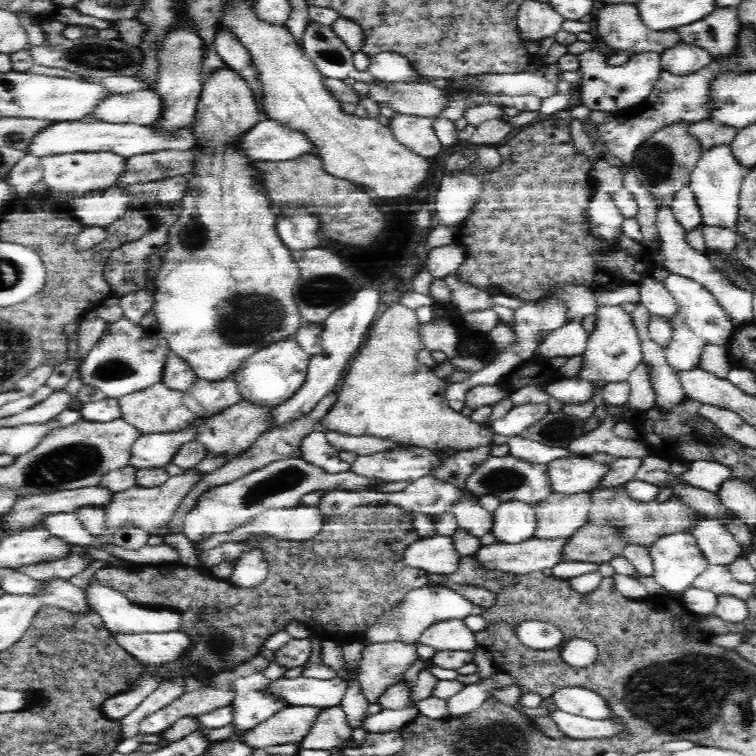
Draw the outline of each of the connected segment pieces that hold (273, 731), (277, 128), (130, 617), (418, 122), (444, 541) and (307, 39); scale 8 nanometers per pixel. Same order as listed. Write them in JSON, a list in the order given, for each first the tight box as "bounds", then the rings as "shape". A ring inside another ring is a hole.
[{"bounds":[212,705,338,749],"shape":[[[290,705],[248,730],[242,730],[229,738],[214,740],[212,745],[236,741],[253,749],[265,749],[267,746],[284,743],[296,745],[310,732],[318,717],[330,707],[338,706]]]},{"bounds":[242,119,316,160],"shape":[[[264,119],[244,136],[242,147],[254,160],[294,160],[316,151],[308,133],[276,119]]]},{"bounds":[80,578,179,632],"shape":[[[88,578],[84,586],[80,586],[80,591],[84,593],[84,603],[102,617],[104,626],[110,631],[118,632],[172,632],[179,628],[179,616],[168,610],[158,610],[137,605],[128,598],[121,590],[116,590],[108,585],[96,582],[93,578]]]},{"bounds":[389,115,442,157],"shape":[[[395,115],[389,119],[389,128],[396,139],[404,146],[424,157],[438,156],[442,150],[442,142],[433,128],[434,117]]]},{"bounds":[404,535,462,576],"shape":[[[436,535],[412,544],[404,556],[404,563],[446,576],[461,567],[462,558],[452,537]]]},{"bounds":[302,24,375,81],"shape":[[[310,24],[304,32],[304,40],[302,40],[303,54],[310,60],[312,67],[323,78],[327,79],[344,79],[352,78],[356,81],[374,81],[375,79],[368,72],[359,72],[353,66],[353,57],[355,52],[346,47],[340,38],[331,30],[331,26],[317,26]]]}]

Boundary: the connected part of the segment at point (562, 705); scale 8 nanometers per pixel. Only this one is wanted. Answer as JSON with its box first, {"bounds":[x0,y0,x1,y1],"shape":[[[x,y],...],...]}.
{"bounds":[551,686,612,719],"shape":[[[583,686],[557,688],[551,697],[558,709],[590,719],[612,719],[610,703],[595,690]]]}

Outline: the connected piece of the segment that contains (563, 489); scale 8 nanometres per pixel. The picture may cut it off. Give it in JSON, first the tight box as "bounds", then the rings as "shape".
{"bounds":[549,453,616,495],"shape":[[[566,453],[549,462],[552,489],[568,495],[592,492],[604,482],[616,456],[597,458],[593,455]]]}

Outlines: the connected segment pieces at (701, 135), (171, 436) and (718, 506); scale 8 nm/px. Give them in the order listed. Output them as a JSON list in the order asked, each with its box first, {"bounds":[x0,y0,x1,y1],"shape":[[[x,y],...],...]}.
[{"bounds":[687,119,737,153],"shape":[[[708,119],[687,125],[687,132],[698,142],[702,153],[718,148],[718,146],[730,147],[737,136],[734,128],[722,127]]]},{"bounds":[129,416,210,468],"shape":[[[196,416],[186,426],[176,430],[143,433],[132,445],[129,464],[136,468],[166,466],[182,446],[197,440],[197,436],[210,419],[208,416]]]},{"bounds":[656,486,738,526],"shape":[[[696,486],[662,487],[656,500],[669,500],[673,494],[680,496],[686,505],[692,505],[692,508],[700,511],[700,515],[706,519],[720,522],[724,526],[738,520],[726,506],[721,504],[717,493]]]}]

